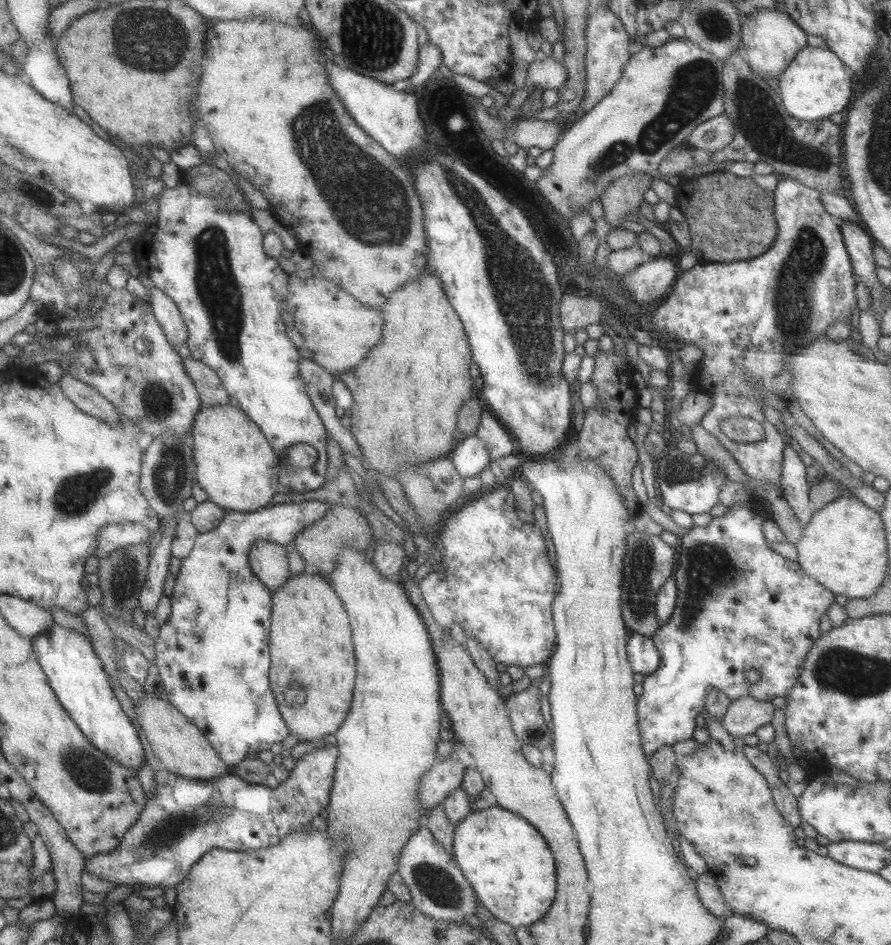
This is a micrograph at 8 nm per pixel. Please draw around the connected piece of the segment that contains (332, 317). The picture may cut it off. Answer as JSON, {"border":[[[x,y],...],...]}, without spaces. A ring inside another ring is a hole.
{"border":[[[290,270],[285,310],[294,314],[294,318],[296,318],[294,326],[304,337],[304,347],[312,354],[312,360],[323,366],[328,372],[331,372],[335,378],[341,375],[341,372],[346,372],[358,366],[366,358],[370,349],[383,339],[385,318],[380,308],[374,308],[360,302],[351,294],[348,294],[341,286],[324,276],[313,276],[304,279]]]}

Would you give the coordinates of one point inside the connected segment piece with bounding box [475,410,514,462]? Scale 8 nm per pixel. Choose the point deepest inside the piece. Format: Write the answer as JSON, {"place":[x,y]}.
{"place":[494,434]}

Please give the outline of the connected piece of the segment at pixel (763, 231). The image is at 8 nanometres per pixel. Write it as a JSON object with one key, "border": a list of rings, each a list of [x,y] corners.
{"border":[[[726,170],[684,179],[676,206],[689,222],[690,251],[697,258],[717,263],[756,258],[777,239],[774,193],[761,188],[751,177],[740,177]]]}

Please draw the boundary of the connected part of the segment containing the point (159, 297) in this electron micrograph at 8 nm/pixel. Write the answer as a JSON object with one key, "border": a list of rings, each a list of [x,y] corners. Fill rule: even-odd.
{"border":[[[155,286],[150,289],[150,302],[153,315],[160,323],[169,343],[177,348],[188,340],[188,329],[177,304]]]}

